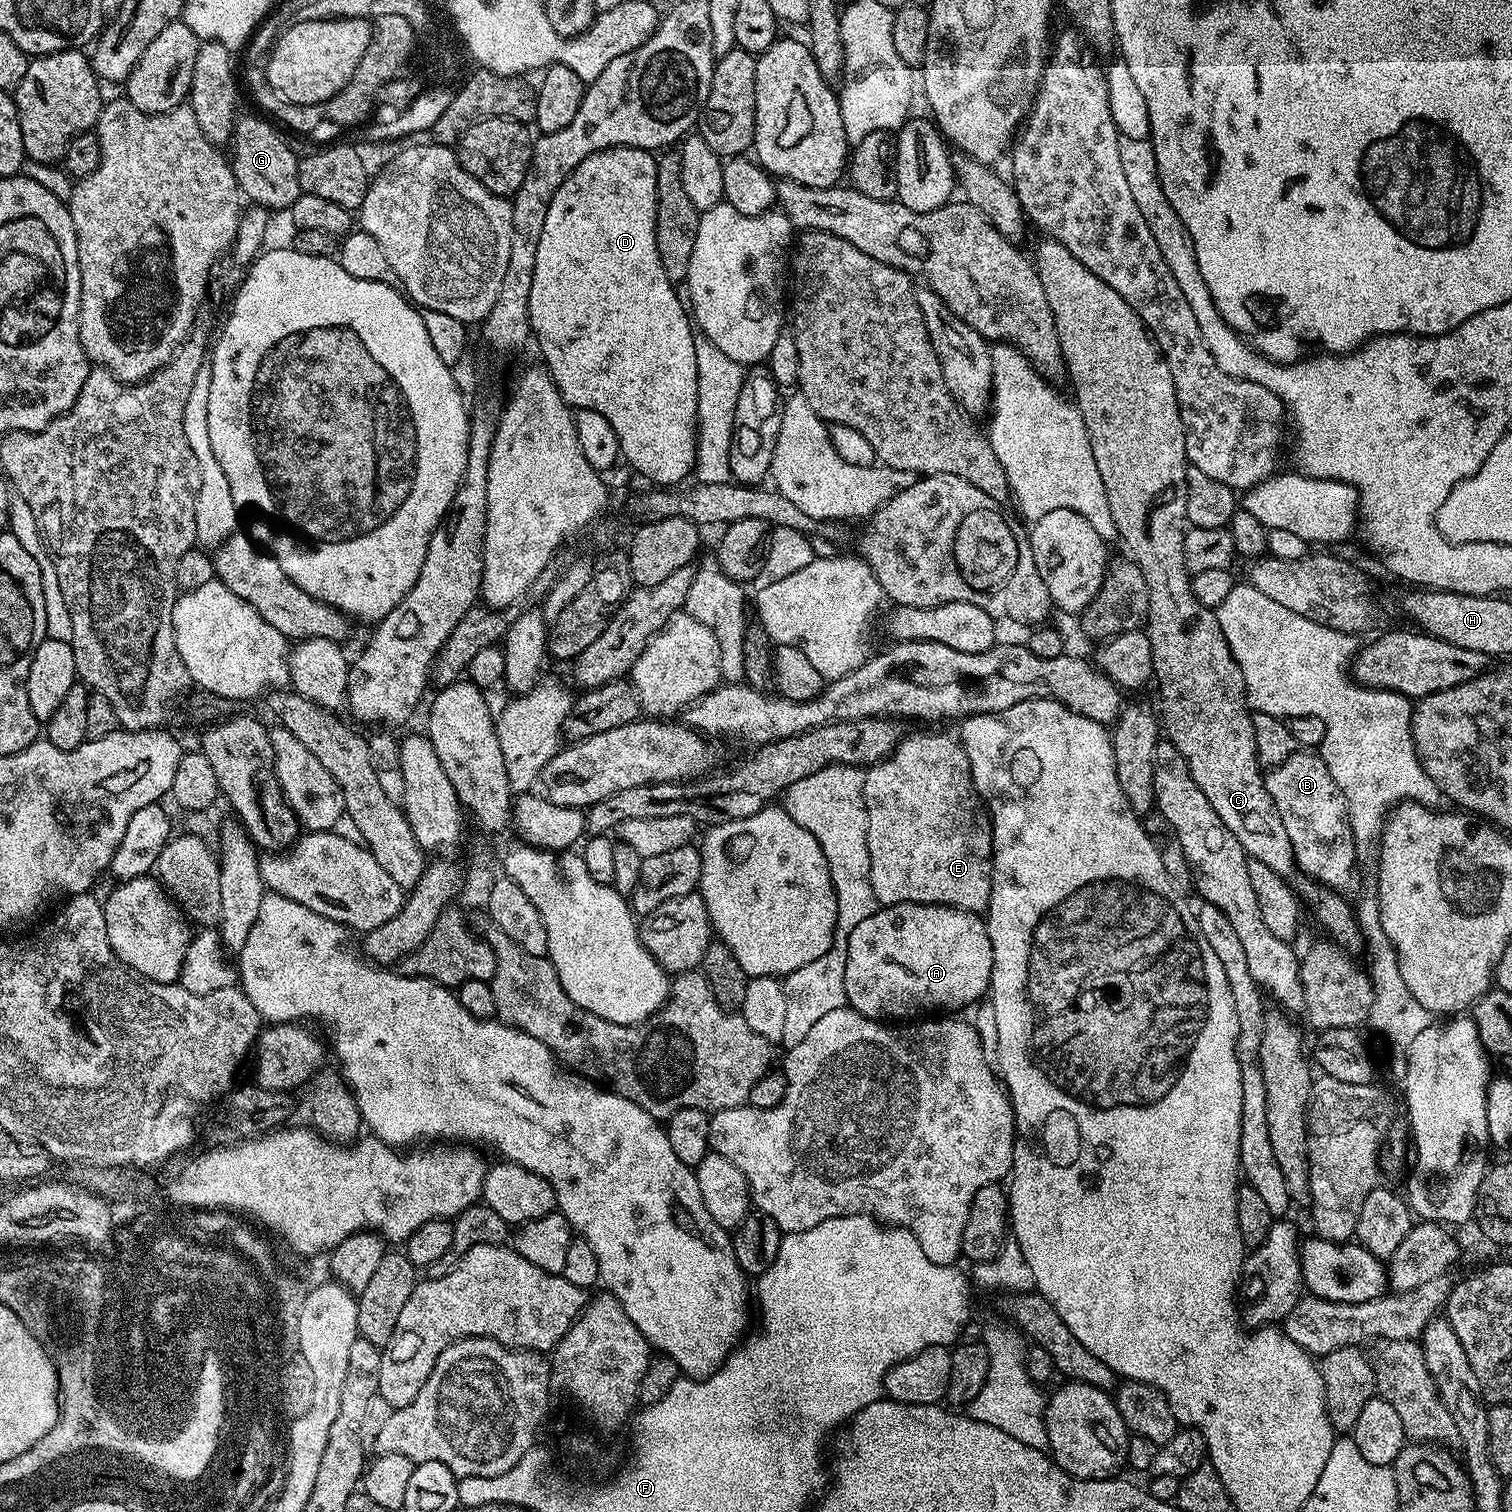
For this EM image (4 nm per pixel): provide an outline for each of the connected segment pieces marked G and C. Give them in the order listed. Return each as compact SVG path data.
M240 114L237 115L236 125L232 131L231 148L232 173L241 193L251 203L261 204L263 208L269 210L291 209L292 204L301 193L298 178L300 161L297 153L292 153L291 146L262 117Z
M1051 238L1041 241L1036 248L1034 263L1038 278L1042 278L1042 290L1046 290L1046 302L1050 302L1054 314L1054 326L1058 330L1058 342L1066 365L1066 380L1072 383L1071 395L1082 414L1082 422L1086 422L1090 450L1094 450L1098 474L1108 494L1110 518L1114 526L1118 526L1119 539L1124 540L1125 546L1132 551L1129 552L1131 559L1142 570L1142 578L1146 578L1150 590L1146 631L1152 651L1154 684L1160 687L1158 708L1162 713L1163 731L1188 763L1194 782L1198 782L1198 790L1206 794L1226 830L1230 830L1230 834L1234 834L1244 847L1244 853L1270 866L1274 874L1292 878L1298 872L1294 846L1290 846L1286 826L1282 826L1282 818L1278 818L1278 806L1274 806L1274 798L1270 798L1270 790L1266 790L1264 785L1265 773L1256 755L1253 713L1248 706L1242 670L1222 634L1215 611L1202 606L1192 592L1192 576L1184 557L1188 518L1186 474L1190 465L1178 394L1174 390L1174 374L1170 374L1170 366L1156 347L1156 341L1149 336L1142 318L1134 314L1130 302L1126 302L1114 286L1106 286L1098 274L1086 270L1086 266L1066 250L1066 246Z

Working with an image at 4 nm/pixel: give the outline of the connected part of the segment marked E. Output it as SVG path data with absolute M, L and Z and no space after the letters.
M916 732L913 736L905 735L897 744L896 748L878 764L873 764L864 773L864 801L866 802L866 814L868 815L868 825L866 826L866 846L870 850L870 886L874 890L874 898L877 905L887 906L890 904L949 904L951 908L965 908L968 912L977 914L987 913L988 903L992 897L992 817L986 811L986 805L980 799L976 789L972 786L972 775L970 774L970 762L966 758L966 750L960 745L959 739L955 735L947 736L944 732Z

